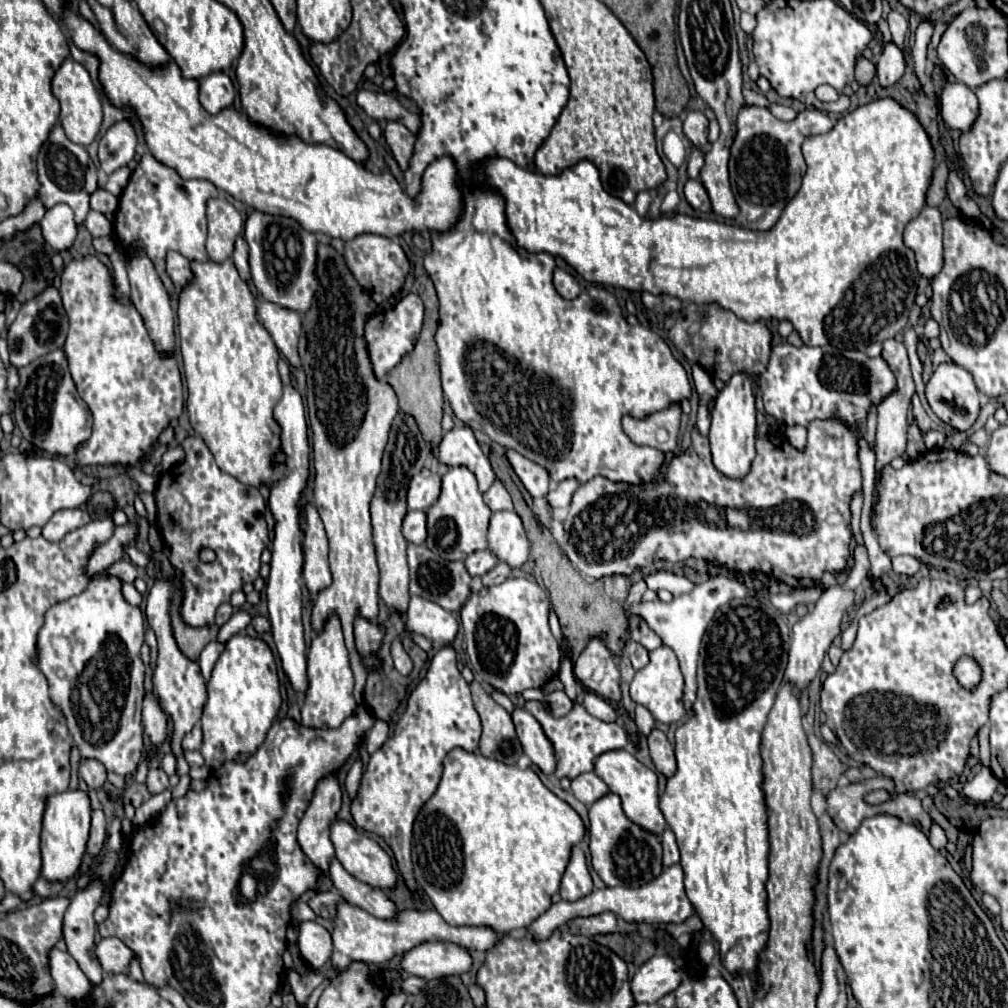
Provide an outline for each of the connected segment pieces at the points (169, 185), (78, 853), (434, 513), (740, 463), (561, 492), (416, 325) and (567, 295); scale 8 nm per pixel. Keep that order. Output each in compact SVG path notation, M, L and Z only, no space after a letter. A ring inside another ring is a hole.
M145 152L139 166L133 170L123 194L119 198L119 208L115 212L115 234L117 242L123 248L129 248L133 240L143 240L147 256L153 260L163 284L171 290L171 280L165 274L165 254L175 250L189 260L207 260L205 238L207 238L207 220L205 204L209 198L217 196L217 188L207 180L181 178L175 168L165 166L151 152Z
M67 790L47 798L47 810L43 816L43 832L41 832L41 876L49 882L69 882L81 870L85 846L89 840L89 822L91 822L91 806L89 798L83 790Z
M453 466L443 476L439 500L427 510L427 546L443 560L465 560L471 552L487 548L489 518L491 510L483 502L473 472L465 466Z
M737 372L731 376L731 380L723 386L723 390L715 398L715 406L711 410L711 454L715 468L729 476L729 478L741 478L749 472L749 466L755 458L755 392L753 392L755 380L747 372Z
M567 478L567 480L563 480L563 482L559 484L559 488L557 488L555 492L549 492L549 494L547 494L547 502L551 504L554 521L564 522L570 509L571 499L577 488L579 488L579 480Z
M407 294L395 308L387 310L383 314L375 314L367 320L363 338L367 342L369 360L373 364L373 372L377 376L377 380L383 382L385 376L405 358L405 354L409 354L413 350L417 336L421 332L421 324L423 324L423 302L417 294Z
M555 268L555 274L553 274L553 284L555 284L555 290L565 298L565 300L573 300L581 294L581 286L577 284L577 280L567 274L565 270L561 268Z

